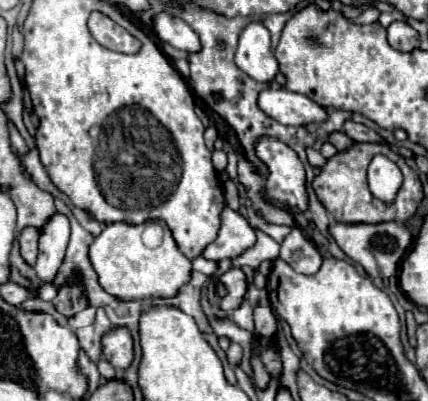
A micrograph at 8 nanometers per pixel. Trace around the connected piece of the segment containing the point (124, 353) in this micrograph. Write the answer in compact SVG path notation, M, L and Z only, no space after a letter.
M114 328L112 332L102 336L102 358L108 360L116 370L126 370L132 362L134 348L132 336L126 328Z

